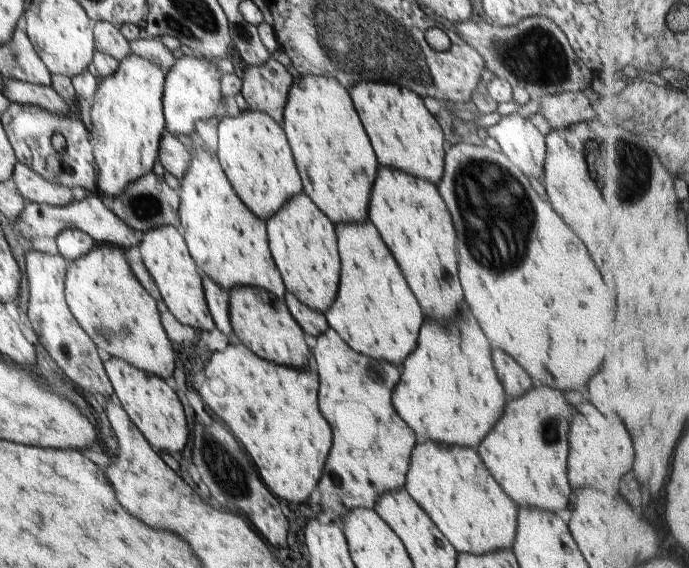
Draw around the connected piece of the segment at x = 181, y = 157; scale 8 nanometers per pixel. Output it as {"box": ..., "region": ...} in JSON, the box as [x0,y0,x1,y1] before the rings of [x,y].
{"box":[158,132,190,180],"region":[[[164,132],[159,144],[158,161],[164,170],[170,172],[177,180],[180,180],[188,166],[190,166],[190,152],[187,147],[178,140],[176,135]]]}

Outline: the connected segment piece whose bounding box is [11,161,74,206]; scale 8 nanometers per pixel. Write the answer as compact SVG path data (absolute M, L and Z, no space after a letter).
M20 161L17 162L11 179L16 184L18 194L26 202L64 206L74 201L71 188L66 188L55 181L44 180L40 174L36 174L29 166Z

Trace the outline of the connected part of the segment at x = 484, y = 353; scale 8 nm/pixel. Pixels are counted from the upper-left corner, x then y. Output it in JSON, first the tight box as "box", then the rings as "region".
{"box":[392,306,508,448],"region":[[[468,306],[464,308],[466,308],[466,314],[464,316],[458,314],[454,318],[456,322],[450,324],[452,328],[442,328],[442,324],[438,322],[422,324],[418,348],[414,350],[414,354],[410,354],[410,358],[404,360],[402,378],[392,392],[392,404],[398,416],[412,428],[412,432],[416,434],[420,442],[424,442],[426,438],[432,438],[432,440],[440,440],[446,444],[476,448],[504,414],[508,398],[492,366],[490,344],[486,342],[486,336],[482,334],[482,330],[478,330],[478,320],[474,318],[474,314],[468,310]]]}

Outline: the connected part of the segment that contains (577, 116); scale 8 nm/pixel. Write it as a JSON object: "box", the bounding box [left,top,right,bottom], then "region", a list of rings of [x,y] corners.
{"box":[540,91,597,129],"region":[[[566,91],[540,100],[540,113],[552,129],[568,128],[579,122],[590,122],[597,117],[593,108],[594,93]]]}

